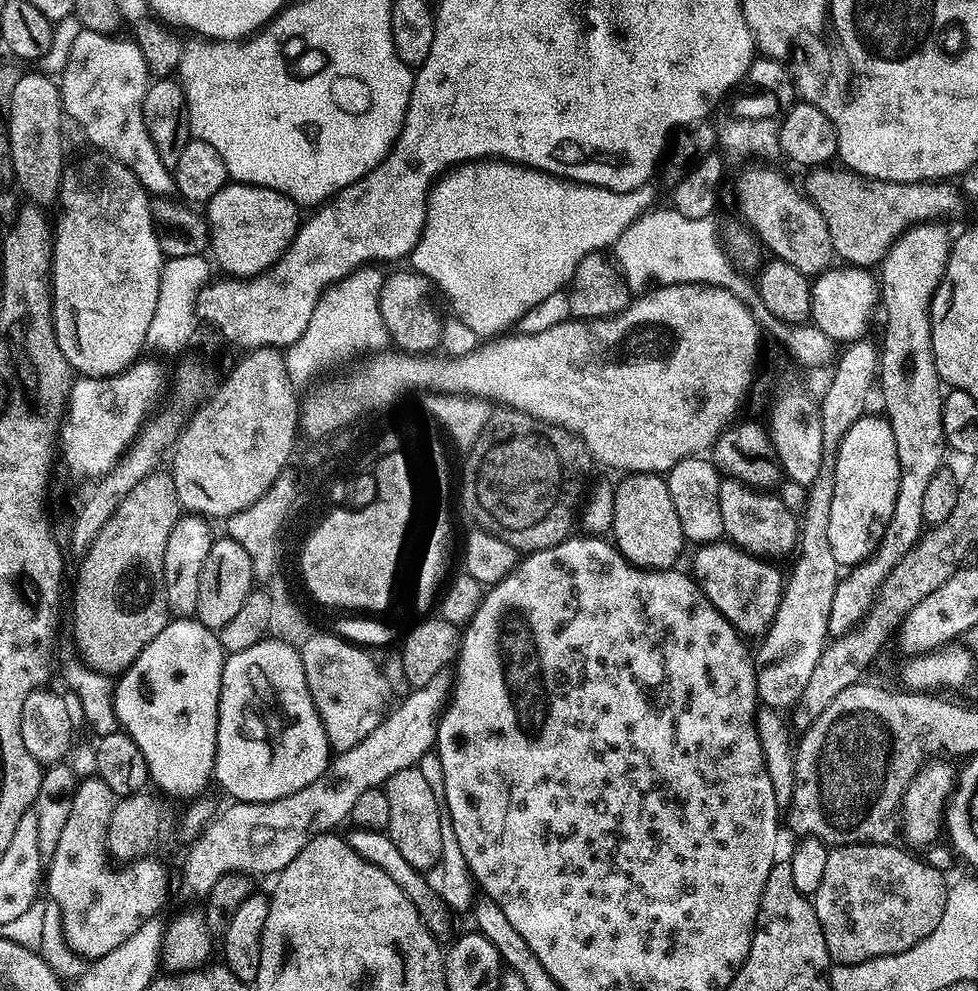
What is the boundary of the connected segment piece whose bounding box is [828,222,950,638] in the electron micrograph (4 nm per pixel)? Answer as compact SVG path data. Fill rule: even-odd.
M923 222L911 225L892 244L878 268L878 287L882 297L882 316L884 312L884 341L879 341L880 366L878 369L878 396L884 399L883 415L890 422L890 430L894 430L894 446L898 446L898 466L900 481L898 482L898 502L894 502L894 514L886 526L884 536L875 552L862 563L855 565L849 574L841 575L838 586L834 590L834 606L830 610L828 623L829 637L835 638L846 634L866 613L876 598L876 591L882 586L886 574L898 566L898 562L909 552L922 535L925 527L922 518L922 498L926 494L926 485L930 478L945 463L946 441L942 426L942 410L945 393L940 392L942 381L934 366L934 350L932 349L932 295L940 285L942 274L948 265L948 249L950 235L940 222Z

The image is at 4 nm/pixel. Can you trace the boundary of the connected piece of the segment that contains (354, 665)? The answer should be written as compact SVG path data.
M328 630L317 631L299 645L298 651L308 694L320 716L329 749L339 754L350 750L350 746L358 746L358 742L366 738L374 726L384 721L389 707L389 677L379 663L375 664L367 656L369 653L363 647Z

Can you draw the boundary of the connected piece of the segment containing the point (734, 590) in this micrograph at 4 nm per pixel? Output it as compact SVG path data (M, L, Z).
M728 542L702 544L695 551L690 572L713 606L745 637L767 632L784 597L785 577L772 565L775 563Z

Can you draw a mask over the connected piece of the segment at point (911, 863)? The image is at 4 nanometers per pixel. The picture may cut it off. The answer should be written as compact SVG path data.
M846 844L829 849L825 873L812 900L819 925L823 927L828 957L835 965L856 965L874 957L904 953L926 938L942 919L949 886L945 873L896 847L894 844Z

